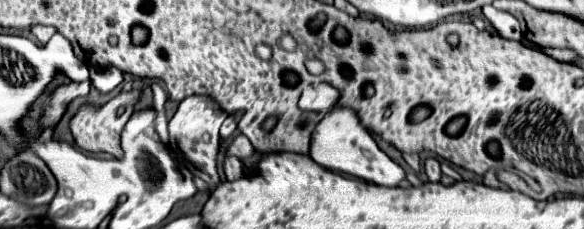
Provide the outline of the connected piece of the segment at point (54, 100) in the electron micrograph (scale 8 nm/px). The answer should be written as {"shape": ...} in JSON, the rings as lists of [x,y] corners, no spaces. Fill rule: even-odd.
{"shape":[[[90,81],[84,83],[68,83],[68,85],[60,85],[52,97],[48,99],[46,107],[44,107],[44,119],[42,119],[42,127],[50,127],[56,125],[60,121],[60,117],[64,115],[68,103],[76,97],[84,97],[90,91]]]}

